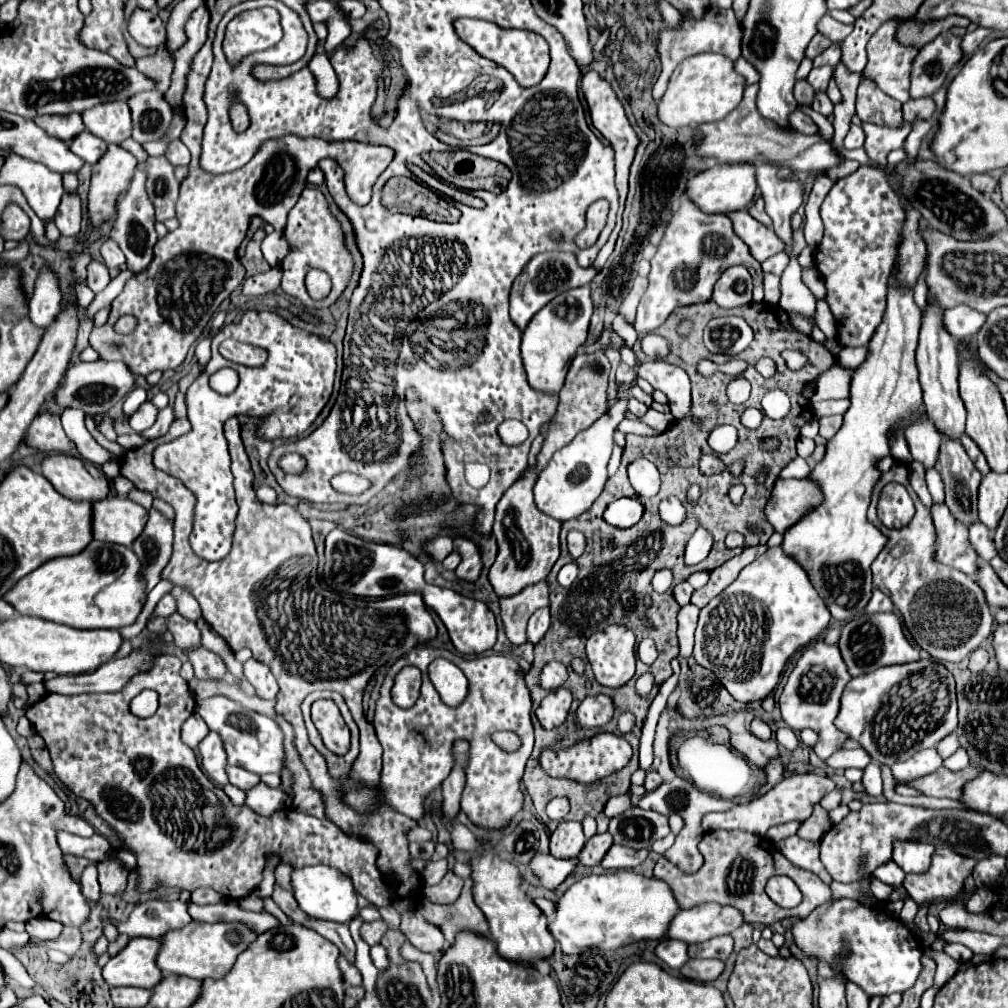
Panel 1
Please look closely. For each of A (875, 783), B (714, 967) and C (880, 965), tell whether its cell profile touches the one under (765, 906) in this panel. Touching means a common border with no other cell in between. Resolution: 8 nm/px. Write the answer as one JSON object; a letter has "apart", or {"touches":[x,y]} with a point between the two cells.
{"A":"apart","B":"apart","C":{"touches":[815,908]}}

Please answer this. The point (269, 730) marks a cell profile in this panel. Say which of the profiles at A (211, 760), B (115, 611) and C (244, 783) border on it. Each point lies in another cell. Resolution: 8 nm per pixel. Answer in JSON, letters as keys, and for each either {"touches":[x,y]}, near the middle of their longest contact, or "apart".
{"A":{"touches":[223,744]},"B":"apart","C":{"touches":[244,769]}}

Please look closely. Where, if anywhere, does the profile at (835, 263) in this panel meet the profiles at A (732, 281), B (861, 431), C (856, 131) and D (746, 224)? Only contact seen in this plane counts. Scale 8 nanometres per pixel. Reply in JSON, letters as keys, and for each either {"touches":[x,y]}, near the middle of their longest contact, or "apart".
{"A":"apart","B":{"touches":[884,309]},"C":{"touches":[864,134]},"D":"apart"}

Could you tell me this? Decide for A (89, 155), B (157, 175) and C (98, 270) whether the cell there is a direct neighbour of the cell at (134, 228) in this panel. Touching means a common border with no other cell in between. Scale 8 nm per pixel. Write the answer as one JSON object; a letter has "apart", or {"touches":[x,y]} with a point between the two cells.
{"A":"apart","B":{"touches":[147,193]},"C":"apart"}

